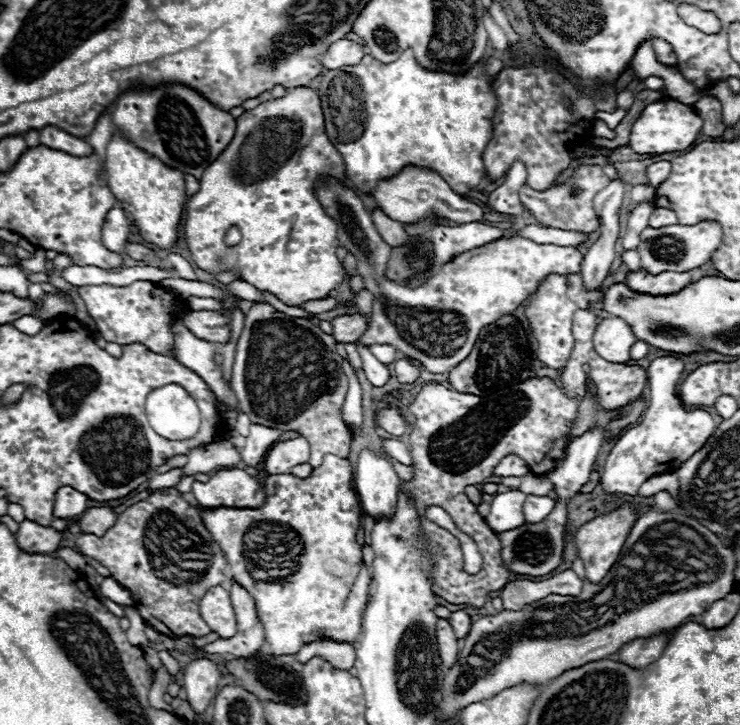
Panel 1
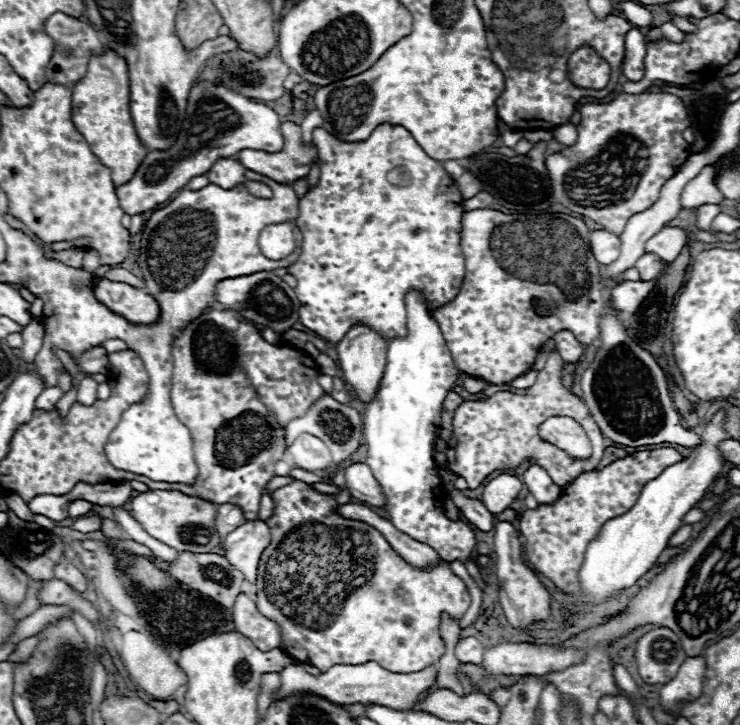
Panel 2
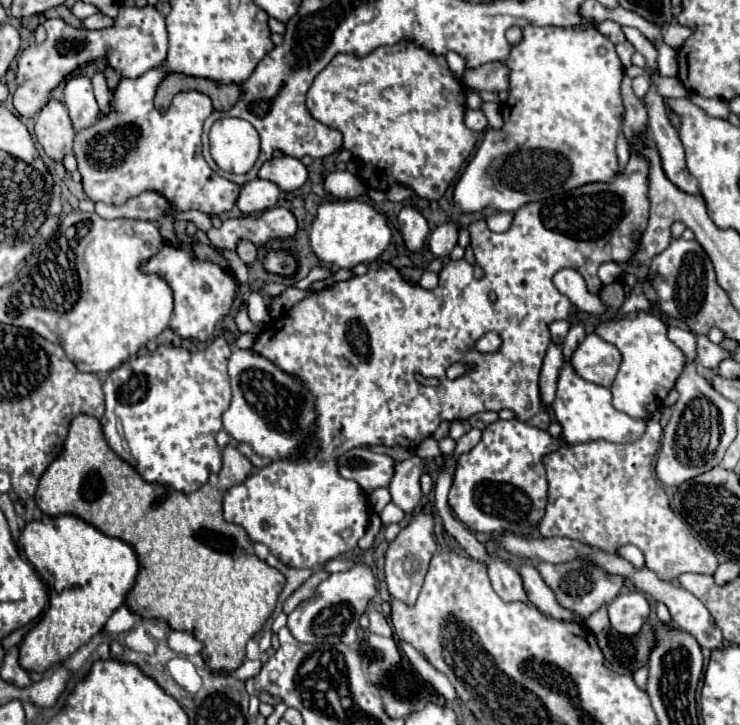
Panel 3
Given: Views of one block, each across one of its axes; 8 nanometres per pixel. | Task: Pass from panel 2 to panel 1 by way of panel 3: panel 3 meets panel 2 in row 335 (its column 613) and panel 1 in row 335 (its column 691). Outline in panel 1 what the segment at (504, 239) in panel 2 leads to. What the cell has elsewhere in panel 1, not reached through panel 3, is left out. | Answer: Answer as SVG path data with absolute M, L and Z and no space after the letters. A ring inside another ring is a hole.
M550 274L542 280L542 284L536 288L534 294L530 294L528 304L524 304L524 316L526 325L532 339L533 355L546 366L546 368L564 368L572 348L574 348L574 336L572 336L572 318L576 310L588 310L596 302L604 298L602 288L598 290L586 290L580 274Z

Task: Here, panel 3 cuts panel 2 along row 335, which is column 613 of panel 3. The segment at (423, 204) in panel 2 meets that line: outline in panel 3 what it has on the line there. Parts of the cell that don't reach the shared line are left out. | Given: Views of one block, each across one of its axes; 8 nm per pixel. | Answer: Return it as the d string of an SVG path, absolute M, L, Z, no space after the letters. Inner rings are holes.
M638 312L634 318L610 318L600 320L594 332L614 344L622 354L620 370L610 386L612 404L616 410L628 414L630 418L650 418L652 412L664 402L668 392L674 388L676 378L684 368L684 354L682 350L668 338L668 328L660 316Z

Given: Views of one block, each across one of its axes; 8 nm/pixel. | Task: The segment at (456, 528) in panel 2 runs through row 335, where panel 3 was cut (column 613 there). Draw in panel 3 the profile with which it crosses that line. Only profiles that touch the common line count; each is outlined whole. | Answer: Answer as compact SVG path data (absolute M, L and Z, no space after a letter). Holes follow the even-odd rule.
M576 322L570 326L568 336L564 340L564 366L560 370L560 378L558 378L558 392L556 392L556 400L552 404L554 416L556 420L562 424L562 436L566 444L580 444L580 442L590 442L590 440L608 440L608 442L634 442L644 434L646 422L648 420L634 420L630 416L626 416L624 412L618 412L612 406L612 394L608 388L592 384L582 380L580 376L576 376L576 372L572 372L572 366L568 364L572 348L576 348L576 344L580 344L580 340L584 340L586 330L582 322Z

